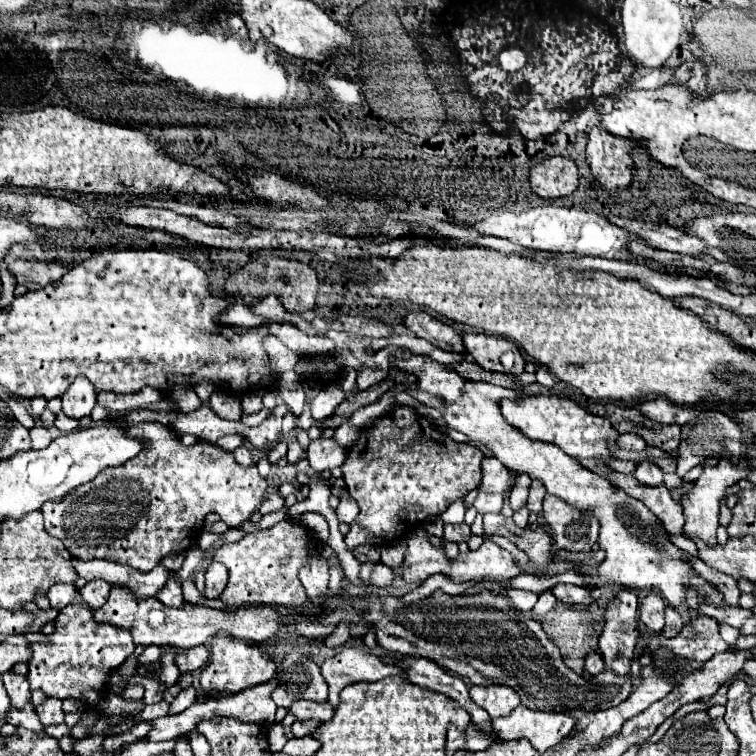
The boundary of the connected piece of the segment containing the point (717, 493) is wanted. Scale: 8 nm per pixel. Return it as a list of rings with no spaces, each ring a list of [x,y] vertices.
[[[726,457],[720,459],[718,467],[706,467],[704,473],[698,477],[696,487],[682,499],[682,507],[684,507],[684,517],[686,523],[682,527],[682,533],[690,539],[698,537],[702,541],[706,541],[706,545],[716,545],[716,527],[718,527],[718,509],[720,509],[720,501],[724,499],[724,489],[728,485],[734,485],[736,481],[744,479],[746,471],[740,467],[734,467],[730,461],[726,461]]]

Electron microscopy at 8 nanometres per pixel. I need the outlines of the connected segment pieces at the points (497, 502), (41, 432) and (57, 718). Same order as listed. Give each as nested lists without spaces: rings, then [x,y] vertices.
[[[480,493],[474,501],[474,507],[478,513],[500,513],[504,505],[504,497],[496,493]]]
[[[34,427],[30,429],[31,449],[44,449],[50,445],[52,437],[46,427]]]
[[[50,697],[46,703],[36,707],[36,713],[40,717],[40,723],[44,727],[48,725],[58,725],[64,723],[64,711],[62,711],[62,701],[56,697]]]

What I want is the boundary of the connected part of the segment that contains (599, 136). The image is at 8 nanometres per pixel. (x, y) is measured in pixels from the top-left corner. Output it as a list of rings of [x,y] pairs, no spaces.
[[[594,127],[588,133],[586,163],[594,179],[610,193],[618,195],[626,191],[636,173],[632,151],[638,143],[634,139],[606,133],[602,127]]]

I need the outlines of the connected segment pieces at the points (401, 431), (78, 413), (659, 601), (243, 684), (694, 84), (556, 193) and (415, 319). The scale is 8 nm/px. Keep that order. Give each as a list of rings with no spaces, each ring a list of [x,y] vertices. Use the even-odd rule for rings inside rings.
[[[398,405],[394,413],[378,417],[376,425],[360,433],[358,441],[346,451],[346,461],[342,463],[344,481],[348,493],[360,505],[358,517],[350,523],[350,531],[344,535],[344,543],[350,551],[360,545],[386,545],[388,541],[402,539],[406,529],[412,529],[416,523],[424,523],[428,517],[442,515],[450,503],[458,497],[464,497],[468,491],[476,489],[482,479],[482,451],[470,443],[456,443],[448,435],[442,435],[434,425],[418,415],[408,405]]]
[[[76,377],[68,391],[62,395],[62,411],[68,417],[80,419],[92,413],[96,403],[96,389],[86,377]]]
[[[646,593],[640,601],[640,611],[638,611],[638,619],[646,625],[646,629],[650,631],[660,631],[664,625],[664,609],[666,603],[660,595],[656,593]]]
[[[214,637],[210,641],[210,661],[200,673],[200,689],[208,695],[234,695],[242,689],[250,689],[254,685],[262,685],[274,677],[276,665],[272,657],[252,645],[251,642],[232,637]]]
[[[692,61],[692,67],[690,67],[690,77],[684,85],[688,85],[688,89],[694,93],[694,95],[704,95],[706,93],[706,75],[704,75],[704,63],[700,61]]]
[[[550,157],[530,171],[530,185],[544,199],[570,195],[578,189],[578,167],[572,159]]]
[[[410,311],[404,317],[404,325],[416,335],[422,337],[426,341],[430,341],[432,345],[444,349],[444,351],[464,351],[464,343],[458,331],[454,331],[454,327],[450,327],[448,323],[442,323],[440,319],[432,317],[426,311]]]

